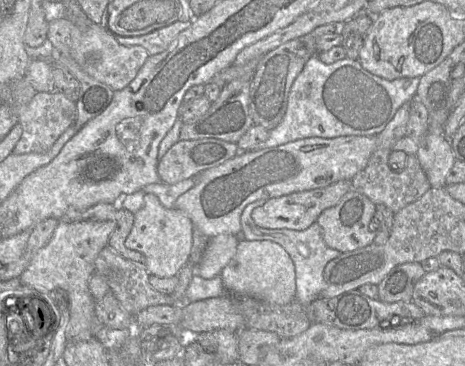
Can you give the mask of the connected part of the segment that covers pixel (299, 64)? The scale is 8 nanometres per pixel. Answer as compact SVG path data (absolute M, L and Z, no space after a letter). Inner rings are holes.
M330 23L315 28L312 32L301 37L289 40L268 51L258 60L258 64L251 80L249 113L254 125L263 126L268 131L275 128L284 117L290 88L302 71L308 59L317 55L316 41L327 33L340 33L341 24Z

